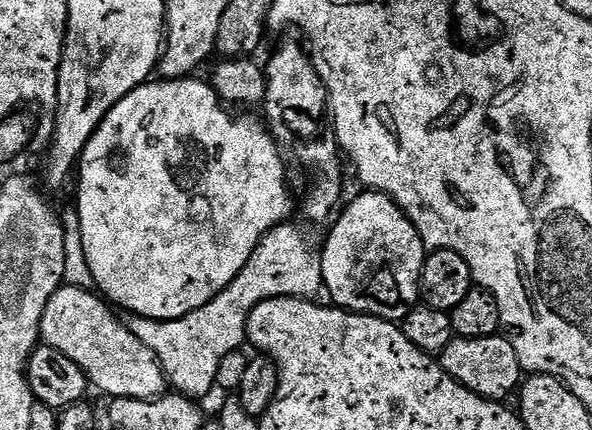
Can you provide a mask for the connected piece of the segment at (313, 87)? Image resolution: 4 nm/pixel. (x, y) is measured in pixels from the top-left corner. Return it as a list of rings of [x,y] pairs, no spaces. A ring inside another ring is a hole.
[[[293,38],[287,39],[269,64],[266,64],[265,71],[268,97],[281,111],[286,128],[297,132],[298,137],[310,137],[314,133],[313,120],[321,119],[326,108],[329,108],[331,92],[328,83],[322,75],[319,76],[302,44]]]

